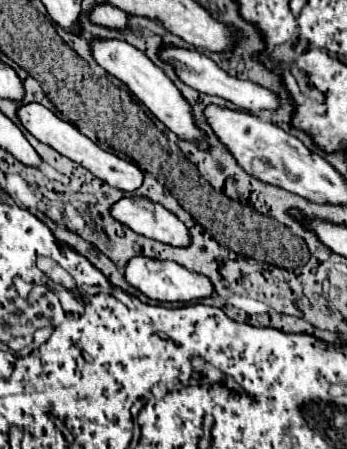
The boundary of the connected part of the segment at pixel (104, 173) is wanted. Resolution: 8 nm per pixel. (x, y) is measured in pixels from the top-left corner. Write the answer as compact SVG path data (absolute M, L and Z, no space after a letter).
M38 102L20 104L16 114L18 114L18 118L20 118L20 124L22 124L34 138L38 138L40 142L52 146L52 148L54 148L56 152L60 152L62 156L66 156L66 158L78 162L80 166L88 168L94 176L98 176L98 178L104 180L106 184L110 184L110 186L114 186L114 188L120 188L120 190L124 190L124 192L134 192L134 190L142 184L142 170L140 170L136 164L128 162L128 160L122 160L122 158L118 158L118 156L112 154L112 152L106 152L106 150L98 148L90 138L86 138L84 134L80 134L70 122L60 120L54 112L50 112L50 110L44 108L42 104L38 104Z

